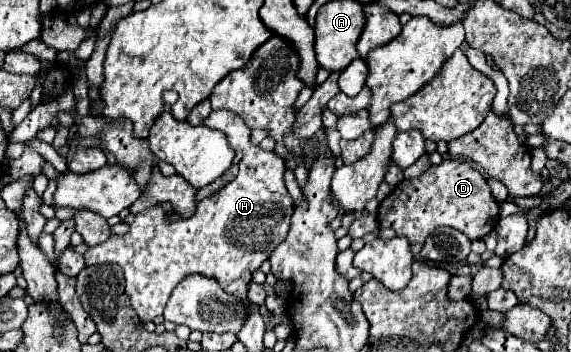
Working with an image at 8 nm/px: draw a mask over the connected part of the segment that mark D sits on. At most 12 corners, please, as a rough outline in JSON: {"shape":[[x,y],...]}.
{"shape":[[444,159],[402,181],[378,223],[414,255],[436,227],[472,241],[498,223],[486,177]]}

